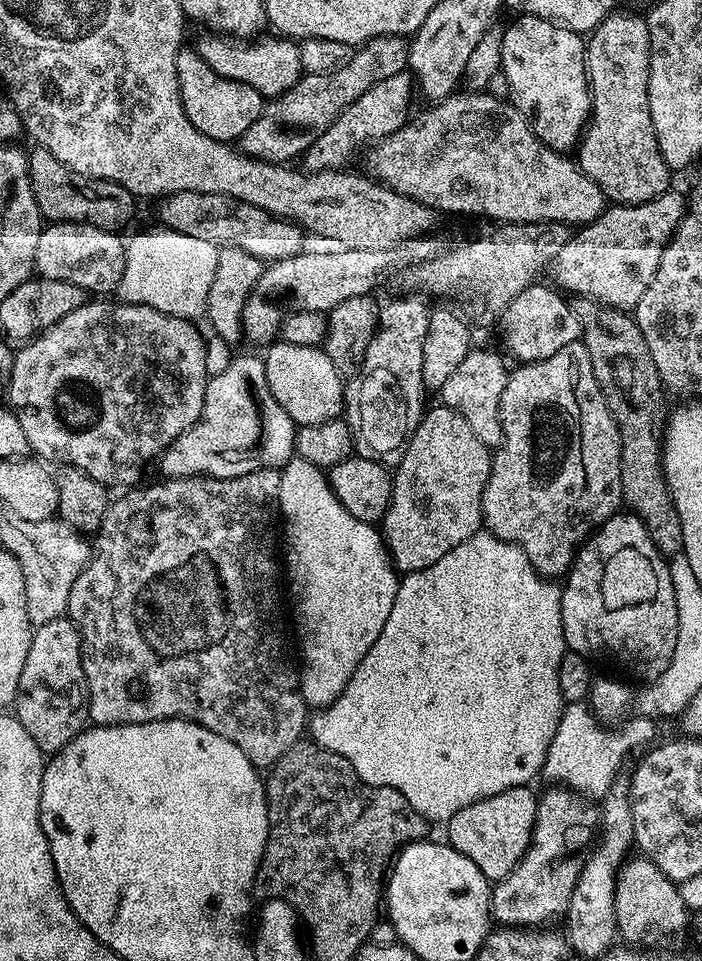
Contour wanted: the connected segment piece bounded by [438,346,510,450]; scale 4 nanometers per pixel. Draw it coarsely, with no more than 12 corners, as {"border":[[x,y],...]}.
{"border":[[473,347],[438,390],[489,450],[502,442],[505,357]]}

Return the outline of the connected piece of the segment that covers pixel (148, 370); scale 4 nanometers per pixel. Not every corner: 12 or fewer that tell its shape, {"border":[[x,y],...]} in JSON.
{"border":[[85,302],[13,358],[41,461],[139,485],[210,379],[193,321]]}

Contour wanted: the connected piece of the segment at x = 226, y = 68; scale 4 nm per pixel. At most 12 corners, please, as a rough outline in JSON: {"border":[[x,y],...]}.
{"border":[[204,34],[194,44],[222,78],[281,96],[304,67],[291,39]]}

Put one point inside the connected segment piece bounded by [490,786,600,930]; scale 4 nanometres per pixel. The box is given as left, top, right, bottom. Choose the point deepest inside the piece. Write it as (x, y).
(539, 889)

